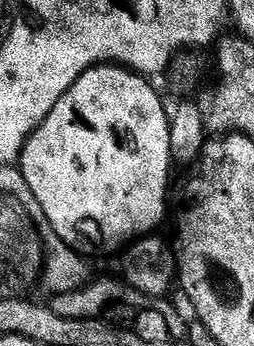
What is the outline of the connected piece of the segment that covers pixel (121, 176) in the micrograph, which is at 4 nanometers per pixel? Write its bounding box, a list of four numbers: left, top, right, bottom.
[19,65,174,255]

